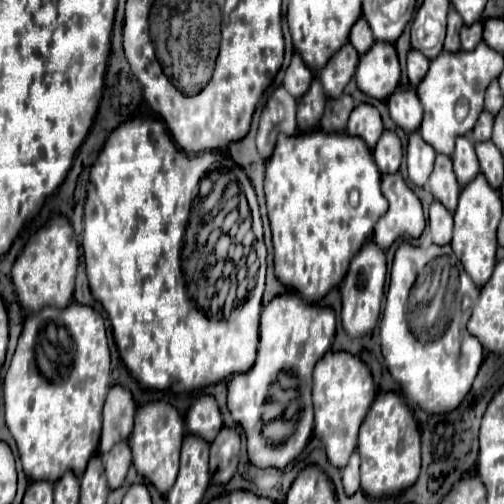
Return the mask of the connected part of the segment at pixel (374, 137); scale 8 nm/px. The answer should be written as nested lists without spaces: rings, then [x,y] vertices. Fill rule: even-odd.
[[[359,104],[353,108],[349,122],[347,122],[347,134],[361,136],[369,148],[375,146],[383,132],[381,114],[373,104]]]

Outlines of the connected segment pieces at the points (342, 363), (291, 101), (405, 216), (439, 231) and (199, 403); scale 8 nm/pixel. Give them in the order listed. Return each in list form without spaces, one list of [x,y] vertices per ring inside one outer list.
[[[325,352],[313,372],[313,406],[315,406],[315,432],[321,436],[329,462],[343,468],[357,446],[357,432],[375,398],[375,384],[369,366],[349,352]]]
[[[283,86],[275,88],[275,92],[269,96],[261,112],[259,130],[257,130],[257,148],[265,160],[271,156],[279,132],[289,136],[297,132],[295,108],[297,108],[297,100]]]
[[[385,174],[381,190],[389,200],[389,210],[375,224],[375,242],[385,250],[397,238],[419,238],[425,228],[421,200],[403,182],[401,174]]]
[[[433,200],[429,208],[429,232],[435,244],[449,244],[453,230],[453,214],[439,202]]]
[[[203,394],[199,396],[191,408],[187,410],[187,416],[185,416],[185,424],[187,424],[187,430],[191,434],[197,434],[197,436],[203,436],[205,440],[213,440],[219,432],[219,428],[223,426],[223,418],[221,418],[221,412],[217,408],[217,402],[213,396],[209,394]]]

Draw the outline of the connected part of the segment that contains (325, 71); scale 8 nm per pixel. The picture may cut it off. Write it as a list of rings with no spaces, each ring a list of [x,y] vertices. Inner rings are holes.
[[[351,42],[343,44],[343,48],[329,58],[329,62],[319,70],[319,80],[327,96],[335,98],[343,94],[343,88],[355,74],[357,62],[359,62],[359,54],[355,52]]]

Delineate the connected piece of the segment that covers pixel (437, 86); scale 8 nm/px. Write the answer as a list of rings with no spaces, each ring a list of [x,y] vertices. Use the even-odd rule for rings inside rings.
[[[481,42],[475,50],[441,50],[437,58],[431,60],[429,72],[417,86],[417,96],[425,108],[419,132],[437,152],[449,154],[455,148],[455,136],[465,134],[475,126],[479,112],[483,110],[483,96],[487,84],[499,76],[503,70],[503,54]]]

